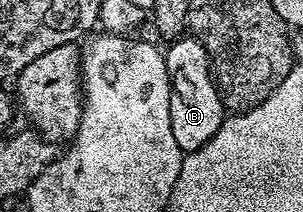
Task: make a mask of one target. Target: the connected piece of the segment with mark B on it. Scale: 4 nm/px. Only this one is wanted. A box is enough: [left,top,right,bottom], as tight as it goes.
[164,37,227,153]

